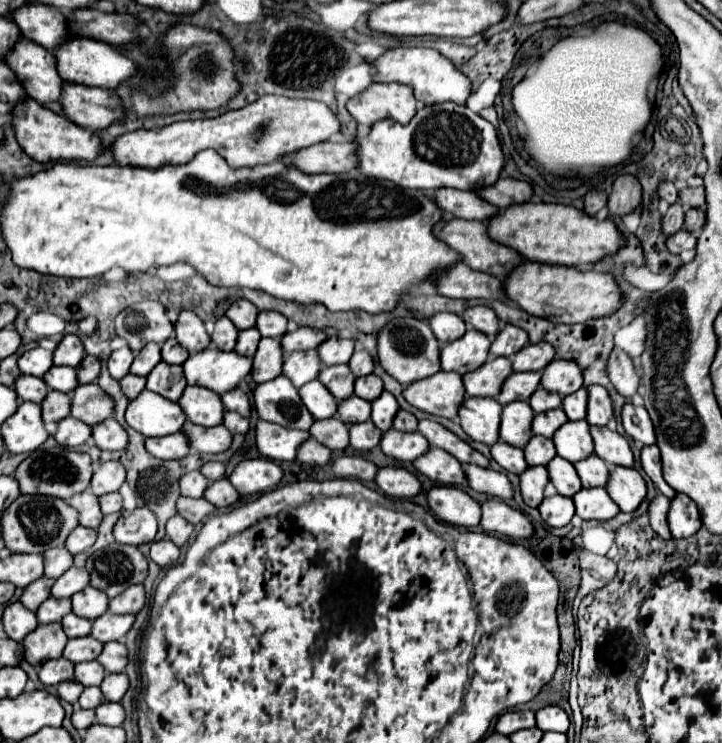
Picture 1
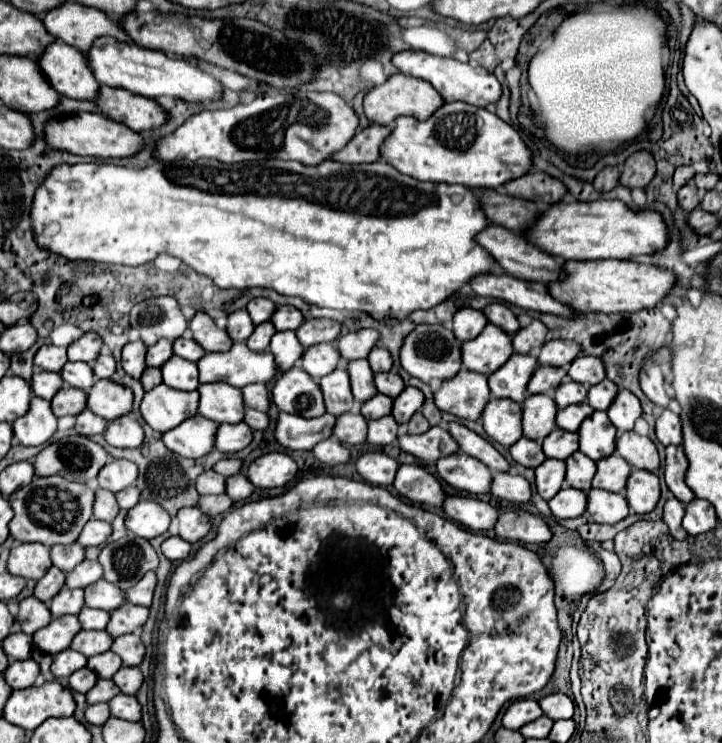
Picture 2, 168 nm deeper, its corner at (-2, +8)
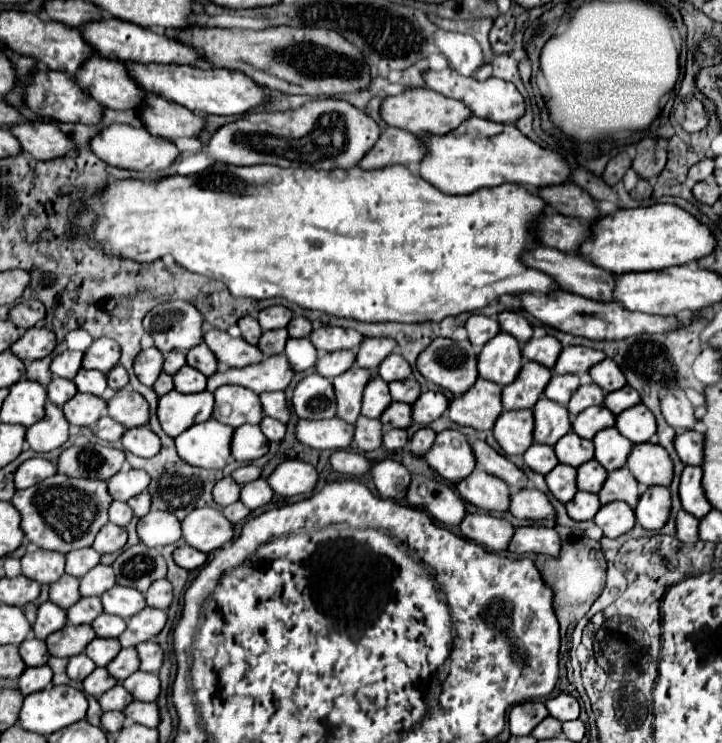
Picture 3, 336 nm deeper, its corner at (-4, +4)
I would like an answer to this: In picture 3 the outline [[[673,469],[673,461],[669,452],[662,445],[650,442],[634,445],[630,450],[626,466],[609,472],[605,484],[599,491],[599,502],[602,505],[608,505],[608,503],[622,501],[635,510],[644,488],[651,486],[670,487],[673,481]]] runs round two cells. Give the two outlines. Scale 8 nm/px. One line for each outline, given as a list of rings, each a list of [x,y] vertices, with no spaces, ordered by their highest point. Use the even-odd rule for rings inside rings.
[[[648,442],[634,445],[626,467],[643,488],[670,487],[673,481],[673,461],[669,452],[660,444]]]
[[[623,466],[621,469],[609,472],[605,484],[599,491],[599,502],[608,505],[608,503],[622,501],[635,510],[643,489],[641,484],[634,480],[629,468]]]

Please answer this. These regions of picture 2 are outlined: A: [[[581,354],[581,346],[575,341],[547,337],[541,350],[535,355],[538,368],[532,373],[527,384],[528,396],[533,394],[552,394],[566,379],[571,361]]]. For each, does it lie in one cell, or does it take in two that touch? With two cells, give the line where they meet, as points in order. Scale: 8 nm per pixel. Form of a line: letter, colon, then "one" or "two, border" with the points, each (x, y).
A: two, border (538, 365), (564, 366), (566, 368)

